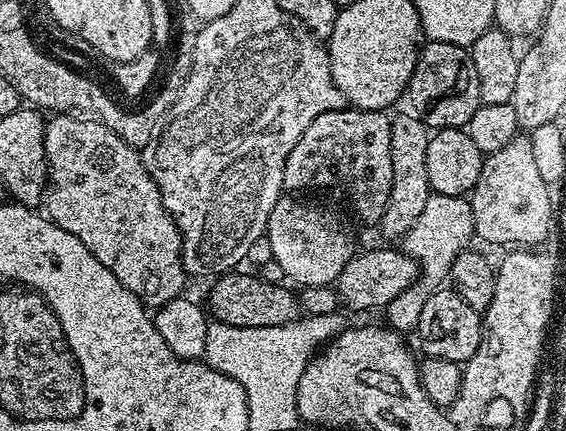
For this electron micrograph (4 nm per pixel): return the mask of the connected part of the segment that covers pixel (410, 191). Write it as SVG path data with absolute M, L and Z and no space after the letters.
M417 114L394 115L390 120L392 133L392 193L388 193L388 205L382 214L380 230L386 235L402 237L413 228L413 223L424 209L431 189L428 181L428 141L431 132Z

